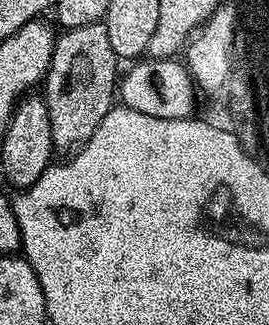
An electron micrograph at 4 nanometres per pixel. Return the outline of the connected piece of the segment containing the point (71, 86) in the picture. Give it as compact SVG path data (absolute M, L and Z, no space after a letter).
M105 22L93 23L92 25L80 25L63 30L55 38L52 49L52 61L50 68L46 70L44 80L44 98L48 109L48 121L52 129L52 141L55 152L68 151L74 153L89 141L92 133L104 122L107 122L110 110L116 107L116 88L120 83L120 60L118 54L112 49L108 41L108 29Z

